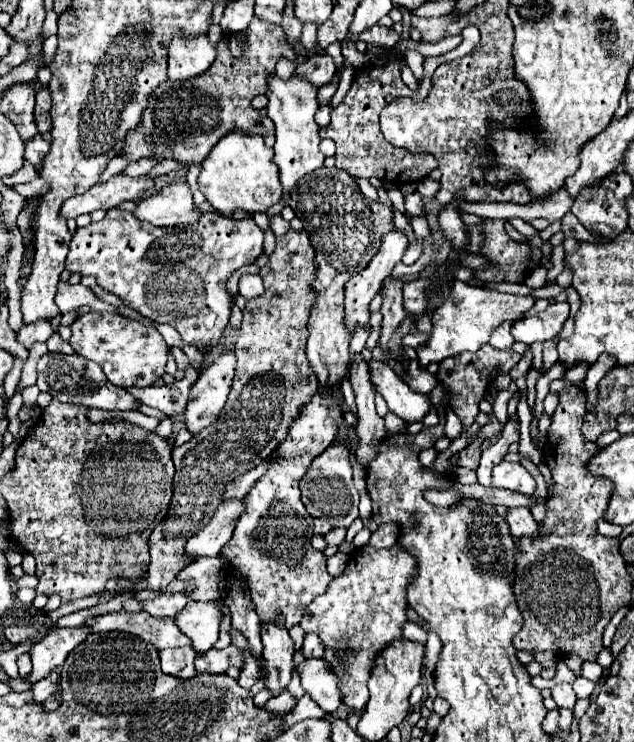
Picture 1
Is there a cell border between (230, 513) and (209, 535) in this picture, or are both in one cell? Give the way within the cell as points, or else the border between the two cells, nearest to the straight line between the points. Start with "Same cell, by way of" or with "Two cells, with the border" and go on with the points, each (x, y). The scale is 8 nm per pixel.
Same cell, by way of (220, 523)

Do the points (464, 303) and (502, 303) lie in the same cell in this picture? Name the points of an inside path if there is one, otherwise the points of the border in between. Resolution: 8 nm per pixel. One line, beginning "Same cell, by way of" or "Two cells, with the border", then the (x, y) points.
Same cell, by way of (465, 304)

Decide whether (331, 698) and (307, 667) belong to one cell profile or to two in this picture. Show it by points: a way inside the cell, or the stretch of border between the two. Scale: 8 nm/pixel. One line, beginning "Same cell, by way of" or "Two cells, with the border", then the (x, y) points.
Same cell, by way of (321, 682)

